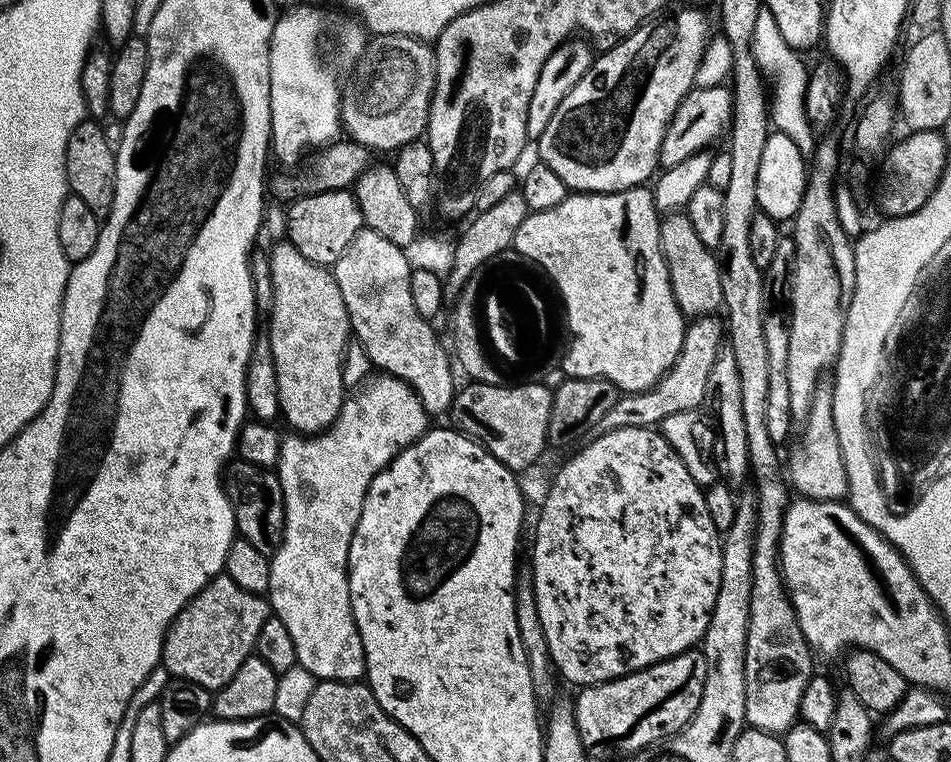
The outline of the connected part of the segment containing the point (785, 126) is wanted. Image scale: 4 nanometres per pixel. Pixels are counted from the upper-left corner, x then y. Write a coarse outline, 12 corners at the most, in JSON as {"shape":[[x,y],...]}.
{"shape":[[768,7],[751,53],[769,79],[769,123],[815,157],[805,94],[810,70]]}

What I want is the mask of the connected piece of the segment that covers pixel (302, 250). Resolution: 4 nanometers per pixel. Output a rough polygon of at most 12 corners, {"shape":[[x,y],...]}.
{"shape":[[355,191],[301,194],[287,243],[336,264],[366,227]]}

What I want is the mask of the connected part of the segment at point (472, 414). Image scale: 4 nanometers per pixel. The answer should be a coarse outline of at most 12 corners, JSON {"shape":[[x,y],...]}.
{"shape":[[468,382],[451,423],[511,472],[549,447],[553,389]]}

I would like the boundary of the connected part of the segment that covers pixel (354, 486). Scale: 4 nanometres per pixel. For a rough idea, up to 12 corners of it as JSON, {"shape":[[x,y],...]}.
{"shape":[[376,374],[280,441],[266,599],[317,681],[365,679],[348,555],[370,482],[430,427]]}

